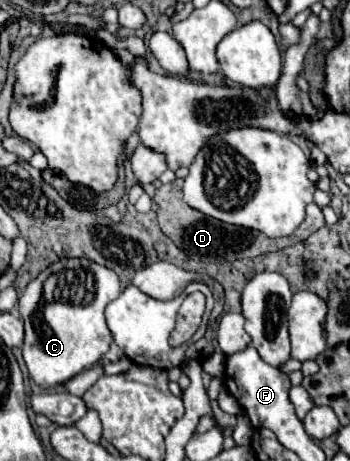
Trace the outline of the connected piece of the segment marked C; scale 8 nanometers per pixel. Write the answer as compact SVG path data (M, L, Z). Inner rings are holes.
M61 259L27 285L19 297L19 315L25 321L23 359L39 387L61 385L75 373L93 367L105 355L113 339L105 325L103 309L119 293L119 277L111 269L87 259ZM49 279L55 279L55 287L51 295L45 295Z

